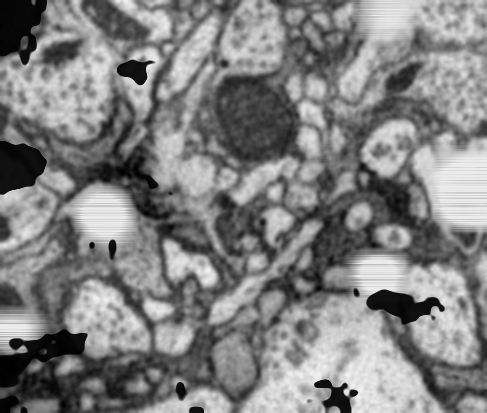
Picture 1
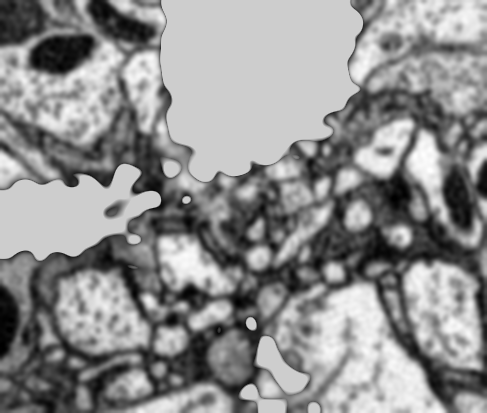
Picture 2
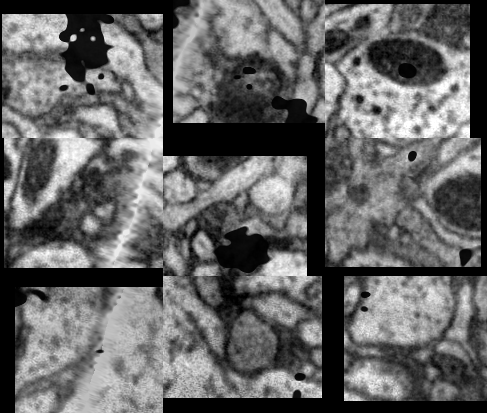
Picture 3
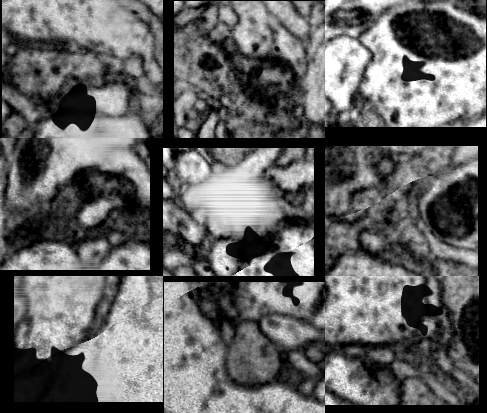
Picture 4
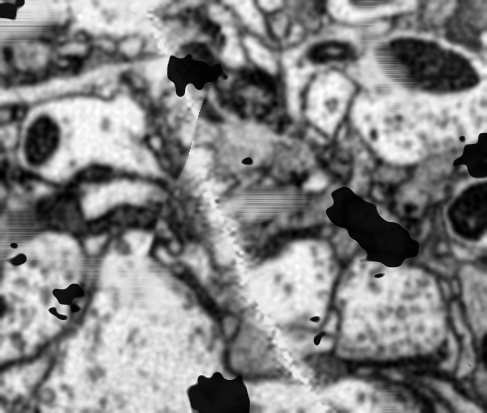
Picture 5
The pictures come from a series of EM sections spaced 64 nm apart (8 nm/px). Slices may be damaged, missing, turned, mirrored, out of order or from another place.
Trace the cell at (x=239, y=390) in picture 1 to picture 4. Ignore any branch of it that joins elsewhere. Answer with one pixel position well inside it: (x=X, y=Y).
(x=252, y=361)

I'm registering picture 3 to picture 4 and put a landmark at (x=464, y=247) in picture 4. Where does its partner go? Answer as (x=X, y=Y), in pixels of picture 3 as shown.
(x=474, y=232)

